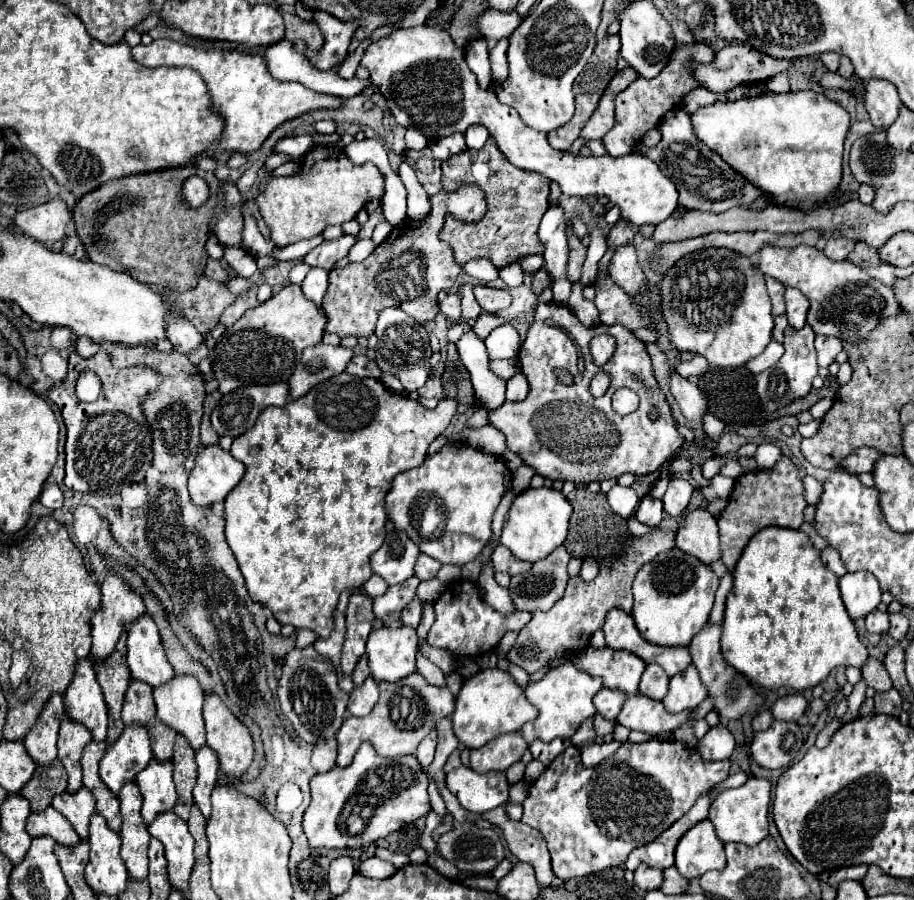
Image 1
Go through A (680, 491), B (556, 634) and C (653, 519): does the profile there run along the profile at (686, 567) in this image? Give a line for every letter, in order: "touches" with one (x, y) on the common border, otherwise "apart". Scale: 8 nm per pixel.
A: apart
B: touches (639, 569)
C: apart

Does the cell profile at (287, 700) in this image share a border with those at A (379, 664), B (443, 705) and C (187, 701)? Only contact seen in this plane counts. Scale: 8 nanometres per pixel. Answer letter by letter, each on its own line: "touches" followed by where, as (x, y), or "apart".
A: apart
B: touches (340, 726)
C: apart

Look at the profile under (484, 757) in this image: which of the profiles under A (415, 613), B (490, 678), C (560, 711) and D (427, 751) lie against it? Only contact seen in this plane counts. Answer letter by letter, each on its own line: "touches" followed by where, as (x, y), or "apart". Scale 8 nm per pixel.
A: apart
B: touches (494, 738)
C: touches (523, 737)
D: apart

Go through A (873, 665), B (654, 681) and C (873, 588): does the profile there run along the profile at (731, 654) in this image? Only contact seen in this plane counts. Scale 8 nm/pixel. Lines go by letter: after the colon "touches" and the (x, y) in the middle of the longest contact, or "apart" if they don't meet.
A: touches (865, 661)
B: apart
C: touches (843, 601)

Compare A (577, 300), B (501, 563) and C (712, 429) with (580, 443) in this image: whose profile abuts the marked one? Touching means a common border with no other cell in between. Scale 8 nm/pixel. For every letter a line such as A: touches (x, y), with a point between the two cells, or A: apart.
A: touches (579, 319)
B: apart
C: apart

